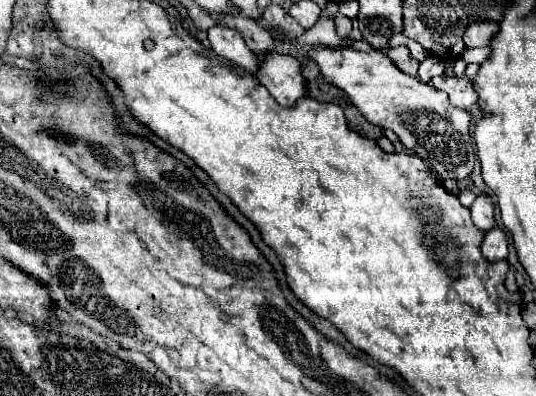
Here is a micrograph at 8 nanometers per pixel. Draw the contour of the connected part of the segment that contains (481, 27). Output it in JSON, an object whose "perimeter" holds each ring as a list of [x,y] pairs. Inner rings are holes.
{"perimeter":[[[476,21],[464,33],[466,47],[486,47],[498,33],[498,25],[492,21]]]}

